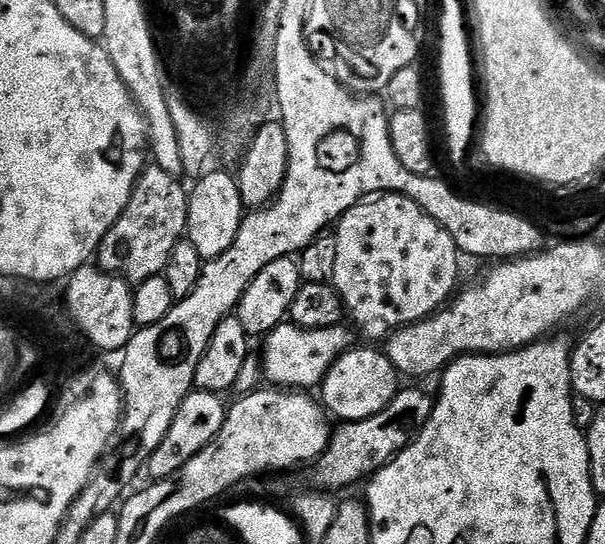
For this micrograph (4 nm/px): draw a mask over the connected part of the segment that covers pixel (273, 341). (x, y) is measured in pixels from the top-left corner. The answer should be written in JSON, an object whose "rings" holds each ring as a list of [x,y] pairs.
{"rings":[[[293,323],[277,325],[261,342],[260,360],[265,380],[287,391],[310,391],[313,385],[314,388],[321,386],[330,368],[355,344],[355,334],[346,328],[345,324],[327,329],[301,329]]]}

